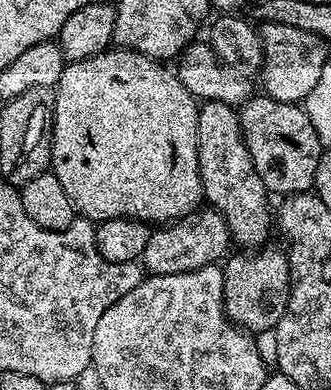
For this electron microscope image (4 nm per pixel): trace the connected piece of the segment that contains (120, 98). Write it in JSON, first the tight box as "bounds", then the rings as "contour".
{"bounds":[50,47,204,223],"contour":[[[111,47],[95,57],[69,62],[54,86],[50,169],[72,199],[75,214],[85,220],[97,223],[131,217],[133,221],[169,223],[199,212],[204,201],[196,147],[200,105],[168,66],[135,50]]]}

